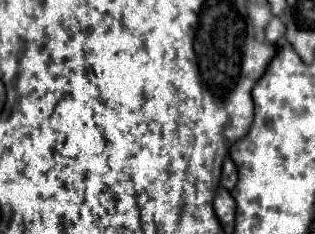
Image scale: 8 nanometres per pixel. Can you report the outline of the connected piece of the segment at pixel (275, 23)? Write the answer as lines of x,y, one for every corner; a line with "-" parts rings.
274,16
274,18
268,22
268,26
266,26
264,34
266,34
266,42
276,44
276,42
284,36
284,24
282,24
282,20

